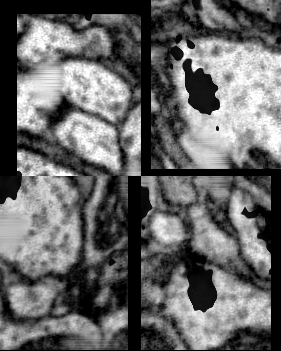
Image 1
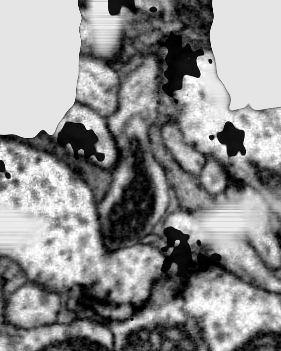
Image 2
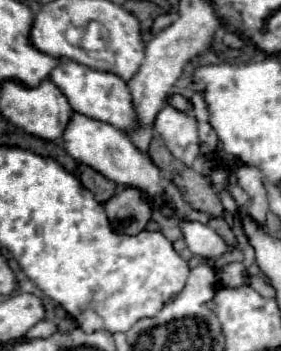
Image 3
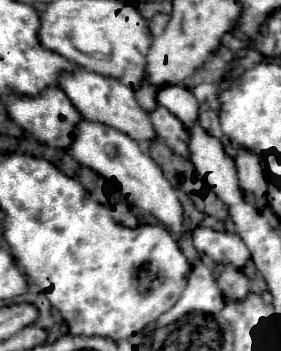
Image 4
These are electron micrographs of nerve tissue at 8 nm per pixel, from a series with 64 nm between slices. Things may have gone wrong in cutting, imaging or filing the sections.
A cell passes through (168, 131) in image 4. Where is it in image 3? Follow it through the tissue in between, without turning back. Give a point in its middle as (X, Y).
(179, 129)

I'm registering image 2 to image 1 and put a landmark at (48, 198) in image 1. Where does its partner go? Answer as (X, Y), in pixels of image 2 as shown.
(61, 199)

